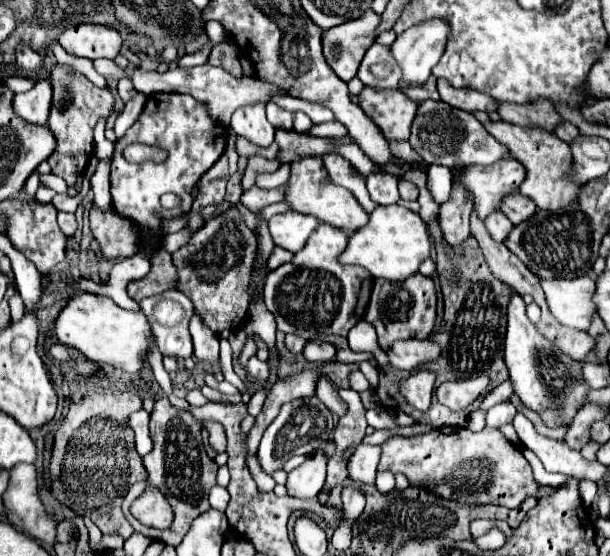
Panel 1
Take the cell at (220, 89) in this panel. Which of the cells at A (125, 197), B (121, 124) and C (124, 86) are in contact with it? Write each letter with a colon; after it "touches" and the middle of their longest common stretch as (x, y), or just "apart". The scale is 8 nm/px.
A: touches (196, 100)
B: touches (142, 92)
C: touches (131, 82)

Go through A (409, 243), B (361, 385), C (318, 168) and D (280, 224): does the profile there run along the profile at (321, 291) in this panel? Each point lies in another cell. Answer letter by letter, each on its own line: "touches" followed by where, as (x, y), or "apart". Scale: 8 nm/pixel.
A: touches (351, 264)
B: apart
C: touches (336, 227)
D: touches (306, 240)

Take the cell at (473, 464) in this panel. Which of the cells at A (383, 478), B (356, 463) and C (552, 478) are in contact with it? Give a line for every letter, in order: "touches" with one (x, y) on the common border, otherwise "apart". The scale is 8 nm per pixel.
A: touches (386, 470)
B: touches (379, 457)
C: touches (532, 471)

